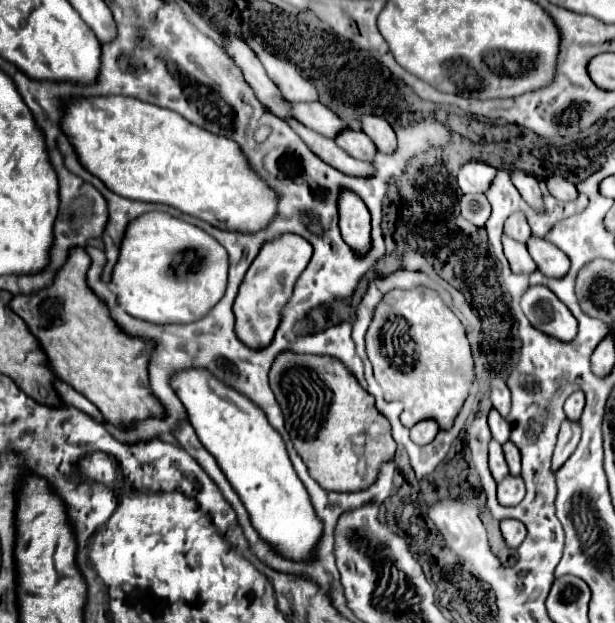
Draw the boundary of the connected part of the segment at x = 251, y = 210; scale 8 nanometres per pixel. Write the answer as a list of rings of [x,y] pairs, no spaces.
[[[129,96],[85,98],[67,104],[63,132],[75,146],[81,164],[119,196],[173,206],[223,232],[259,232],[273,222],[273,216],[277,216],[277,190],[251,168],[241,146],[227,136],[217,136],[197,124],[189,124],[189,120],[177,112]]]

